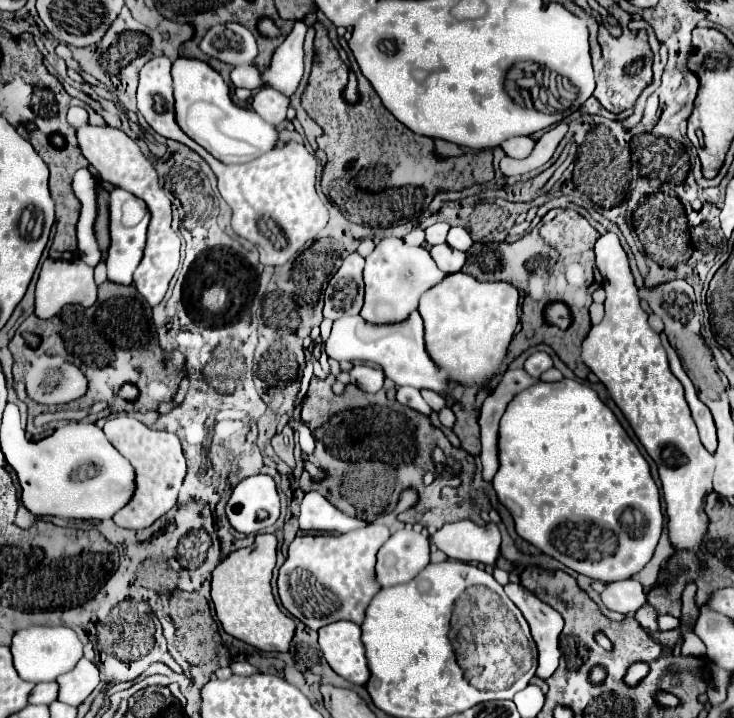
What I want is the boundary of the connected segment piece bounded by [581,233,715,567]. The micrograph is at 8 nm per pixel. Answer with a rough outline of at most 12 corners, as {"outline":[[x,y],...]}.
{"outline":[[619,235],[581,359],[659,467],[669,543],[695,555],[715,457],[649,327]]}

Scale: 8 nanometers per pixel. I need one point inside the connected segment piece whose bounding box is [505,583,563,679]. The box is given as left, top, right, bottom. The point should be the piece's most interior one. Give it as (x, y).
(546, 623)

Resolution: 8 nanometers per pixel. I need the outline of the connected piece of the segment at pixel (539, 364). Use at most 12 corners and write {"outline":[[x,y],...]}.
{"outline":[[533,353],[525,361],[525,371],[539,377],[551,369],[553,361],[547,353]]}

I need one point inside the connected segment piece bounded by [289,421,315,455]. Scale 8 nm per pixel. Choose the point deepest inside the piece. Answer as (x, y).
(307, 440)

